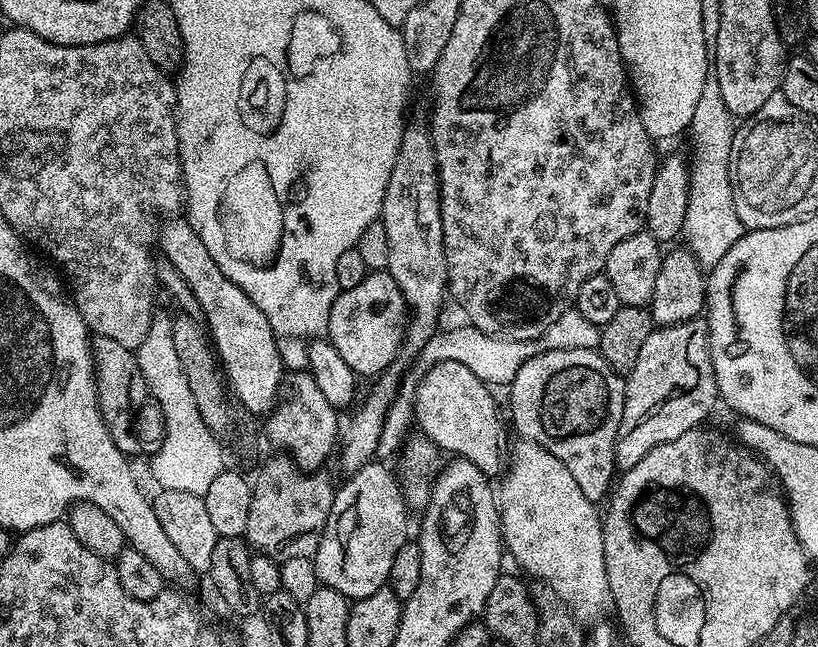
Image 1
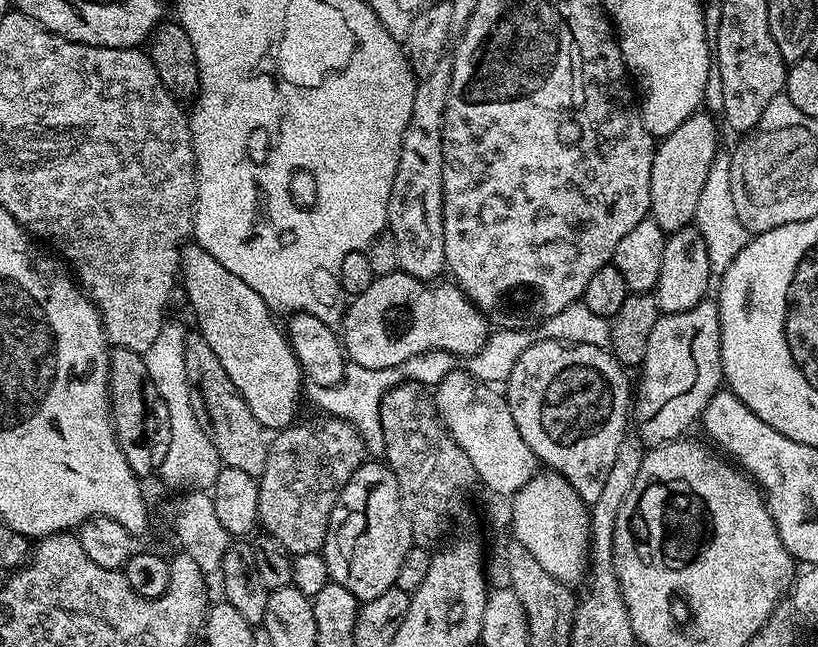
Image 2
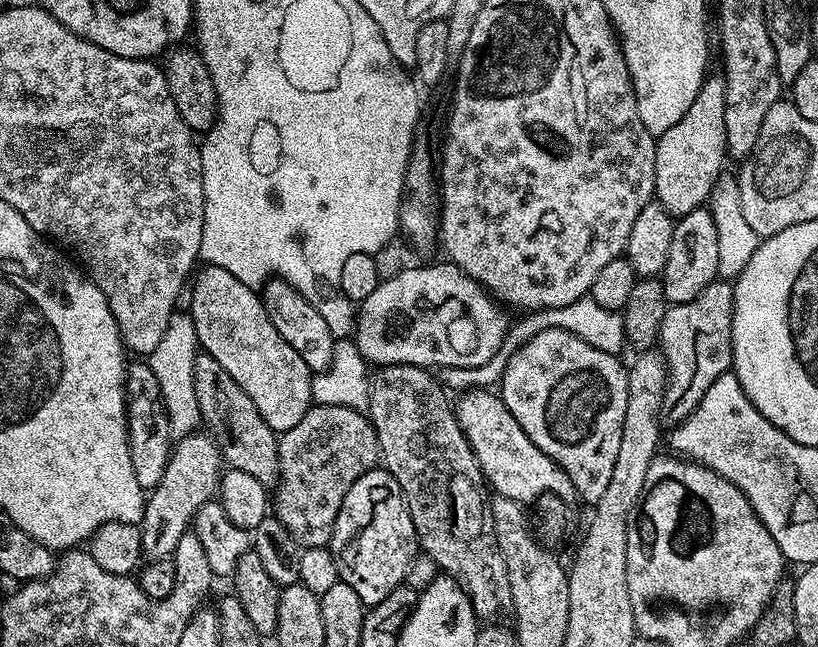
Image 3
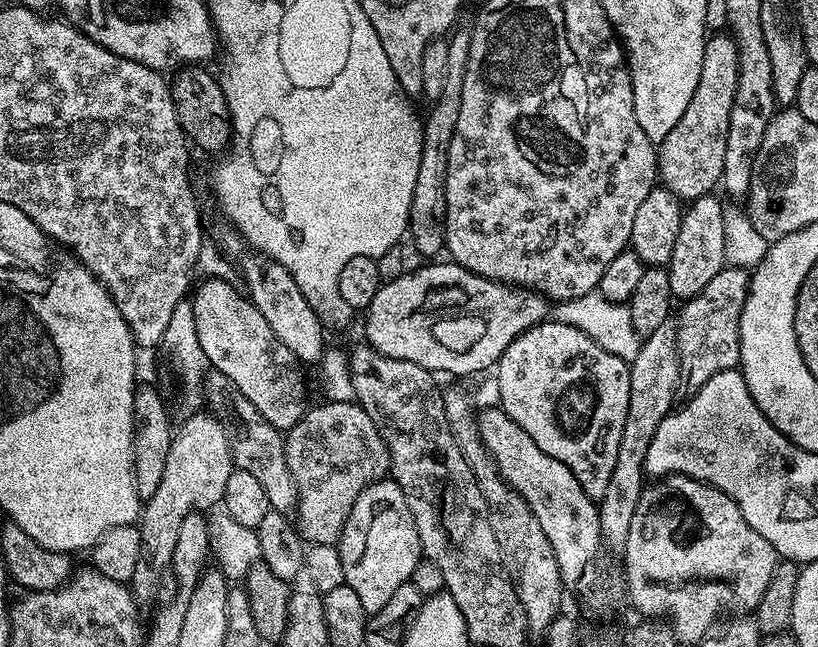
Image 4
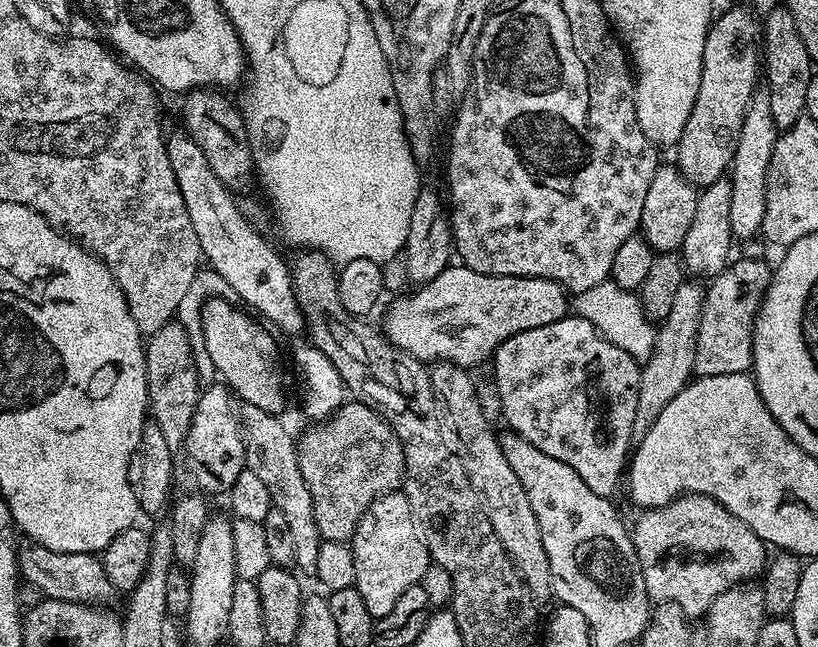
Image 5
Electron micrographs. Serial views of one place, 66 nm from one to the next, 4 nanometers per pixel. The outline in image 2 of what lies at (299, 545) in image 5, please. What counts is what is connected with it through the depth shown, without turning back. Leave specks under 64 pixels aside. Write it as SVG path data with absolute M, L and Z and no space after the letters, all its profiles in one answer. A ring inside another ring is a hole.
M192 330L184 338L184 361L186 362L186 382L190 386L190 402L198 422L205 428L218 450L221 465L234 470L246 470L246 474L259 477L266 466L269 437L266 430L250 414L250 406L238 394L238 386L230 382L230 374L222 370L218 354L210 350L210 342L198 330Z

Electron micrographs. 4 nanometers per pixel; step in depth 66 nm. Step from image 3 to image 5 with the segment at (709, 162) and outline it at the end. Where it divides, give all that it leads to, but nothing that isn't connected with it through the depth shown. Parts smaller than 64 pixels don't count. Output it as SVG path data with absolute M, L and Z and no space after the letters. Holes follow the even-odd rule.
M747 7L744 8L732 8L721 16L719 13L711 21L706 46L702 50L704 65L698 82L698 98L694 98L694 110L690 110L690 118L686 118L682 138L674 145L675 167L693 186L713 184L731 169L748 102L756 90L762 28L755 20L757 17Z

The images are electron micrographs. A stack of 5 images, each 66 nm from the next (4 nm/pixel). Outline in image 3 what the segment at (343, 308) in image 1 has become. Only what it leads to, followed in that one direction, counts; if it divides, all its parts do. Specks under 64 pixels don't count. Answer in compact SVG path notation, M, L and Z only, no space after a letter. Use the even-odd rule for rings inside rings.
M451 262L432 264L429 268L417 266L394 274L394 278L381 280L377 289L358 304L354 341L365 361L385 364L417 364L419 368L443 370L445 368L477 368L502 346L508 333L510 318L507 311L485 290L477 280L467 276L463 270Z

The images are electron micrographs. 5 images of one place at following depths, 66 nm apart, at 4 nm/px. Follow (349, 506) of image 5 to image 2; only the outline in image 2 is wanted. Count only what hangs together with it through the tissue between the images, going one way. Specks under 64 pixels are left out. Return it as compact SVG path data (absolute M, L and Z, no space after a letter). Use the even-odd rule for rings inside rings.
M325 415L321 419L312 420L309 424L296 422L279 429L269 439L266 466L258 477L259 527L265 528L273 536L271 539L292 556L320 552L323 549L330 514L338 502L340 492L366 460L363 438L354 425L340 417L330 415Z

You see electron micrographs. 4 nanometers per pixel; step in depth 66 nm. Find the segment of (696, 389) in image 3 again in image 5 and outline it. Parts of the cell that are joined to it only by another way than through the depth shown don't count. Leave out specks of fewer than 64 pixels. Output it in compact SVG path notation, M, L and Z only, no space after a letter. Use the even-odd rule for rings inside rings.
M760 258L733 259L728 267L711 277L704 294L704 305L700 307L700 321L696 331L696 361L692 367L697 377L717 376L727 372L748 372L752 367L752 334L756 322L756 314L760 311L760 302L764 291L772 280L773 269L767 268Z

